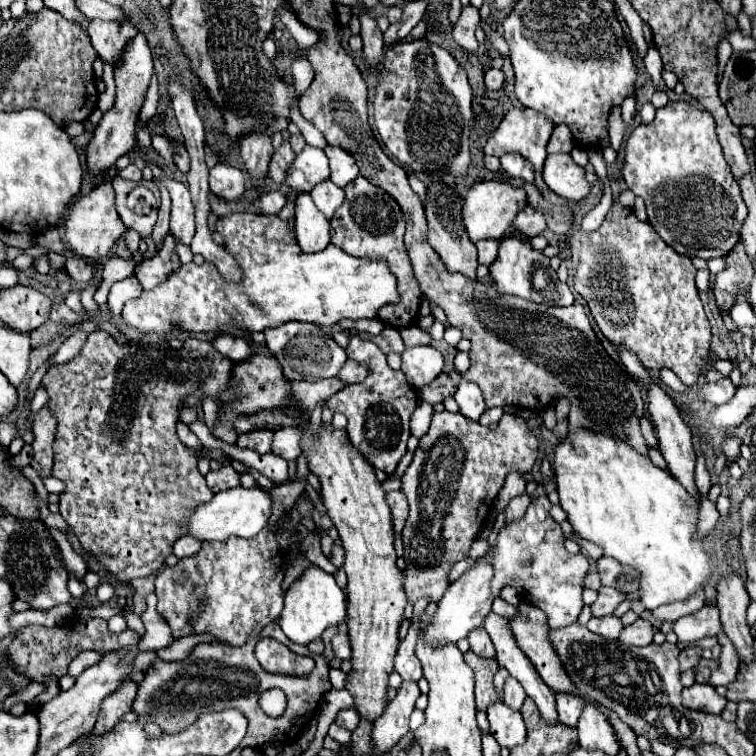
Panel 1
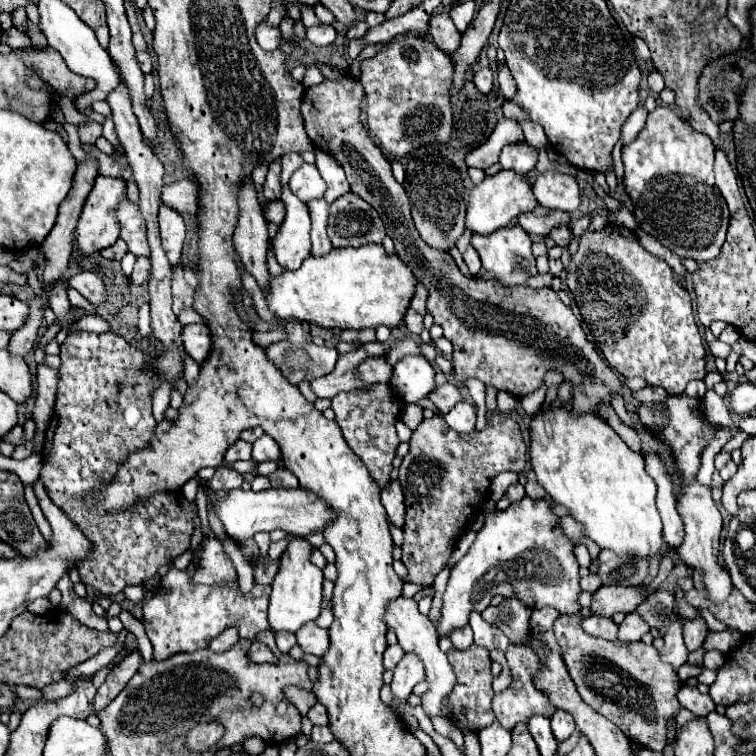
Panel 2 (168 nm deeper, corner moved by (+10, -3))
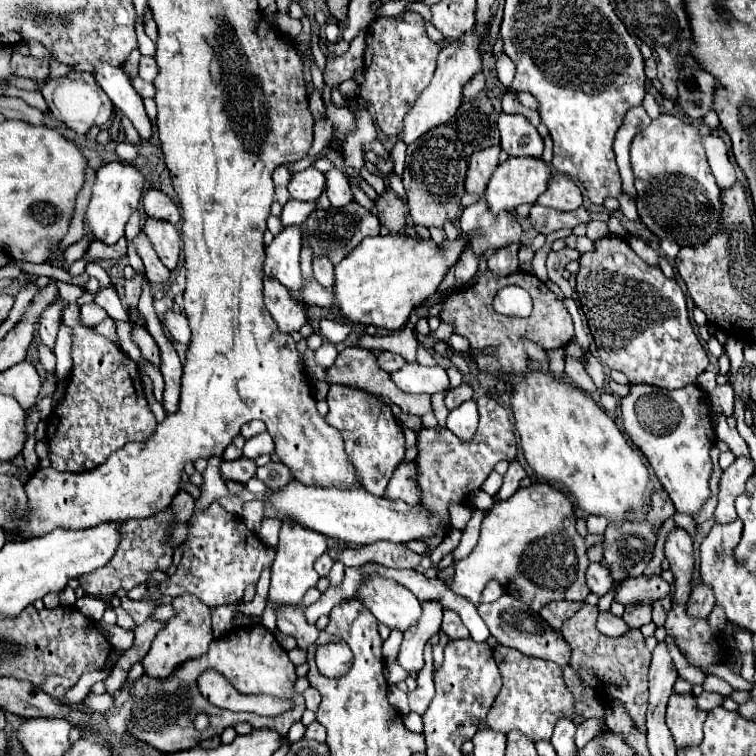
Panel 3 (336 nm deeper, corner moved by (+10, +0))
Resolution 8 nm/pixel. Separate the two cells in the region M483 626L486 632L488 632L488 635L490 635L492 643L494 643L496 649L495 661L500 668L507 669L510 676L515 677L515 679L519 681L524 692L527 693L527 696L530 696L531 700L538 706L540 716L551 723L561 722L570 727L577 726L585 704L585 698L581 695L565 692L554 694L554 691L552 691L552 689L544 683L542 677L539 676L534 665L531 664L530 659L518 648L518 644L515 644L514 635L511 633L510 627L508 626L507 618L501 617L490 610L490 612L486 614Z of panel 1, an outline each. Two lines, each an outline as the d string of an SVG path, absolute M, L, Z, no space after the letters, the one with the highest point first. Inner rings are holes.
M490 610L490 612L486 614L483 626L486 632L488 632L488 635L490 635L492 643L494 643L496 649L495 661L498 663L499 667L507 669L510 676L515 677L515 679L519 681L524 692L527 693L527 696L530 696L531 700L538 706L540 716L543 717L544 720L551 723L559 722L554 691L544 683L534 665L531 664L530 659L518 648L518 644L515 644L514 635L511 633L510 627L508 626L507 618L501 617Z
M565 692L555 693L559 722L570 727L577 726L584 704L585 698L581 695Z

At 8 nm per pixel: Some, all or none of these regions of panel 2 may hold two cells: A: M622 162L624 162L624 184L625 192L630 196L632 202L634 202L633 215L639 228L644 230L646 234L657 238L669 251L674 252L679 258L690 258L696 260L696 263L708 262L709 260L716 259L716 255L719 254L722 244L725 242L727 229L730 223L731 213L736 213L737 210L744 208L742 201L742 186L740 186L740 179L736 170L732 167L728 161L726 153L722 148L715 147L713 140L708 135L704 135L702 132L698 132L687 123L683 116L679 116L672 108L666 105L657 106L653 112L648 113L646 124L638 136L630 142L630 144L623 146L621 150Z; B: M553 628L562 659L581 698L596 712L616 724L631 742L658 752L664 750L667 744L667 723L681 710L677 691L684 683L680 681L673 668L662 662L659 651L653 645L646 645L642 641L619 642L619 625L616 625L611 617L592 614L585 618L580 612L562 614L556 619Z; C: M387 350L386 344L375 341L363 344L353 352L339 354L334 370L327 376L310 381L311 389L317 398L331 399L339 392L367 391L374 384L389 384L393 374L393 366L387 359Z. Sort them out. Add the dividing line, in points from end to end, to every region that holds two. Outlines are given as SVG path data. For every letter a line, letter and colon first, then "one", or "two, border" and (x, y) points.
A: two, border (716, 148), (714, 150), (712, 174), (714, 176), (714, 183), (724, 198), (730, 213)
B: two, border (584, 617), (581, 623), (587, 633), (604, 639), (617, 639)
C: two, border (385, 355), (368, 356), (356, 369), (356, 374), (366, 383), (371, 384)

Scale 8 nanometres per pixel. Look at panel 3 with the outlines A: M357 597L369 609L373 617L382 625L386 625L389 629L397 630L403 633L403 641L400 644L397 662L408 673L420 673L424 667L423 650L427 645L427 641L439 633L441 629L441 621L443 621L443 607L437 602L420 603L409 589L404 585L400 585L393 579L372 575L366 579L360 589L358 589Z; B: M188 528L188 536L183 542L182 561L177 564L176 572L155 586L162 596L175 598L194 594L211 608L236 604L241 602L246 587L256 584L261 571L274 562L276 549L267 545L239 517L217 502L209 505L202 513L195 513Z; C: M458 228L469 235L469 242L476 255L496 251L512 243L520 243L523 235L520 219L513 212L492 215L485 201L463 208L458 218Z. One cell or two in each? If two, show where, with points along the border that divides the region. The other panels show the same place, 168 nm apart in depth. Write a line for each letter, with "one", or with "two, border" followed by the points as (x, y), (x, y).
A: two, border (422, 604), (419, 618), (403, 633)
B: one
C: one

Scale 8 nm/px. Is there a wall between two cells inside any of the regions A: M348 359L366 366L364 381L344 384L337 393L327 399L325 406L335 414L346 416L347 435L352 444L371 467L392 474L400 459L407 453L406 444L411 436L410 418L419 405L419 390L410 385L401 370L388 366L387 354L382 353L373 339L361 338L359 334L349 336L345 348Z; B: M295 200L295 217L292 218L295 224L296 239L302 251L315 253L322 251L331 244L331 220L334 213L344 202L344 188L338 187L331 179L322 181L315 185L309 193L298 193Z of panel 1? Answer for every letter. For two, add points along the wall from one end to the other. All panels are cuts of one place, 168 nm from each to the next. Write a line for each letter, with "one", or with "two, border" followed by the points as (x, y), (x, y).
A: one
B: two, border (309, 193), (315, 206), (330, 220)

